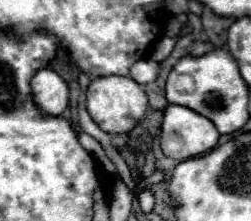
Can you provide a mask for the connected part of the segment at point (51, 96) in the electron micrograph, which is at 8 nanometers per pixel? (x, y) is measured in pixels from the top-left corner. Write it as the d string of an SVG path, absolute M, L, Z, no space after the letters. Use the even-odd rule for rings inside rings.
M41 69L31 79L33 103L49 117L59 117L69 105L67 83L51 69Z

